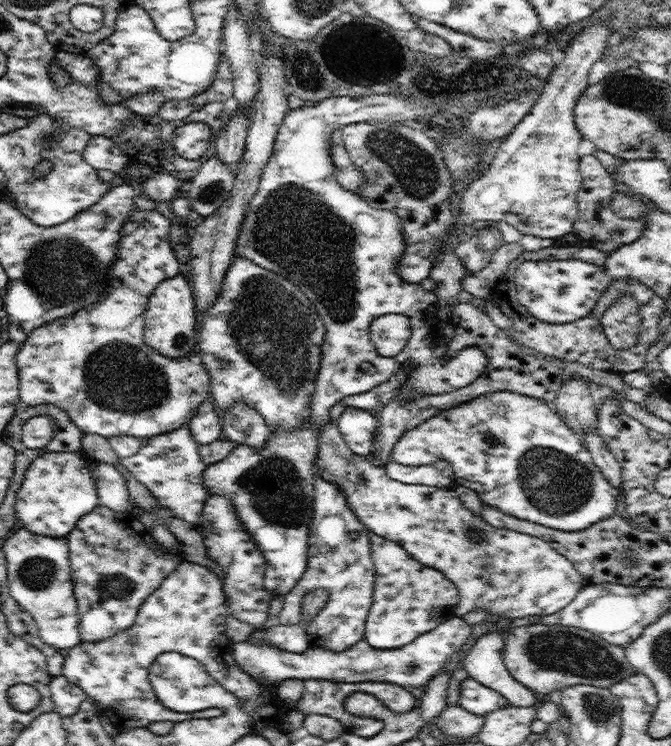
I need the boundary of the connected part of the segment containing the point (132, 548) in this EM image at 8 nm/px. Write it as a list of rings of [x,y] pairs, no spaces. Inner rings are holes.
[[[103,505],[96,506],[88,514],[84,514],[76,527],[67,534],[69,546],[69,561],[73,578],[73,594],[78,602],[80,613],[79,630],[84,641],[96,642],[122,631],[136,620],[136,615],[144,601],[169,574],[183,561],[178,553],[166,551],[138,517],[130,511],[115,512]]]

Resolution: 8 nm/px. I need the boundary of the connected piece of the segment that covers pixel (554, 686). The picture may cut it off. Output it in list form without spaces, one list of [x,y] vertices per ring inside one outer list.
[[[533,624],[505,628],[502,660],[508,672],[532,689],[539,697],[546,697],[550,691],[562,690],[575,684],[587,684],[600,688],[610,688],[613,684],[634,676],[637,670],[625,657],[622,646],[614,646],[580,628],[562,624]]]

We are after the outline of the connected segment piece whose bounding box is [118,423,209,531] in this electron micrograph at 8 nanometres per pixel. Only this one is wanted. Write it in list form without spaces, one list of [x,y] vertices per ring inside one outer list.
[[[188,423],[152,437],[137,454],[118,460],[118,468],[132,474],[174,516],[174,520],[189,523],[201,531],[201,515],[209,496],[201,484],[205,466]]]

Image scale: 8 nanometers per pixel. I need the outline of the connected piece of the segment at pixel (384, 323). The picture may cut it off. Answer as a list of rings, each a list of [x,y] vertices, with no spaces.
[[[385,314],[370,325],[370,338],[378,354],[385,357],[399,356],[411,337],[411,324],[406,315]]]

